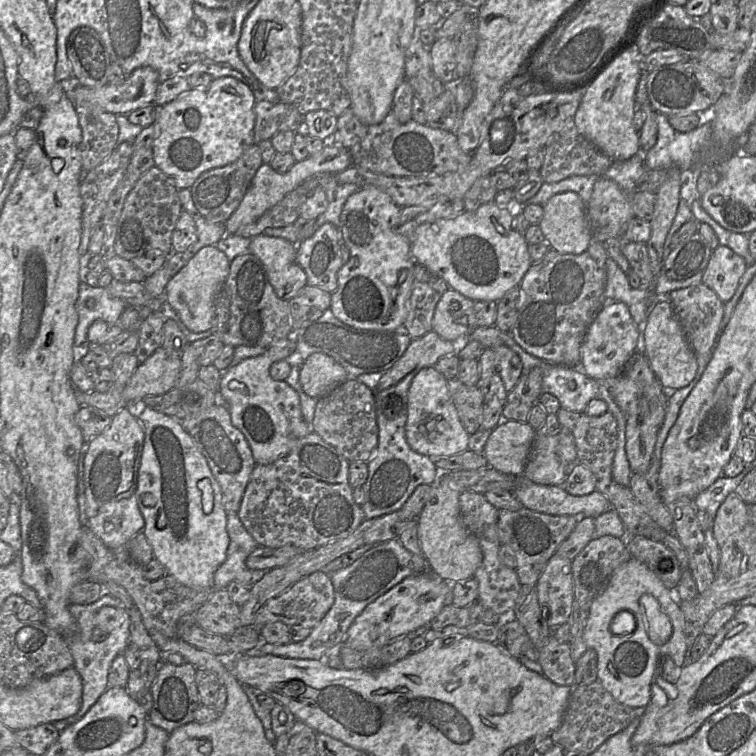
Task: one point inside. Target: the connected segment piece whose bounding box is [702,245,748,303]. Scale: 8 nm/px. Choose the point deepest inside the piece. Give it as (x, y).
(725, 268)

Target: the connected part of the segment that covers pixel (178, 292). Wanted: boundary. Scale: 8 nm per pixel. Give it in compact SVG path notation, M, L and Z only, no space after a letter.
M216 245L200 249L168 282L164 299L177 312L186 327L200 333L214 329L214 300L230 272L231 261Z

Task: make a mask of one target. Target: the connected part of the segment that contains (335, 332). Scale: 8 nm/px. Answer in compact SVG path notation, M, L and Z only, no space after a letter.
M329 308L315 320L307 320L300 330L294 332L295 354L303 362L314 353L324 353L335 359L347 372L348 379L359 375L386 372L403 356L412 338L400 331L359 330L343 323Z

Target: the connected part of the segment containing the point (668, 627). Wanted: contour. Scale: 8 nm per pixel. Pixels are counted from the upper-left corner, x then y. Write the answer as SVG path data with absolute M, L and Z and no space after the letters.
M644 594L639 599L639 605L644 612L645 629L650 640L657 645L664 645L672 635L672 624L663 612L659 601L650 594Z

